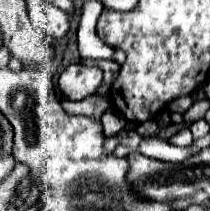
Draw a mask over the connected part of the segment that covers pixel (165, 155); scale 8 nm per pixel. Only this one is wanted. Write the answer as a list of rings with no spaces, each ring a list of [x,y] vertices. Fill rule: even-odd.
[[[143,138],[143,142],[139,144],[139,152],[149,158],[171,162],[171,164],[179,164],[185,158],[189,158],[189,148],[177,148],[161,138]]]

